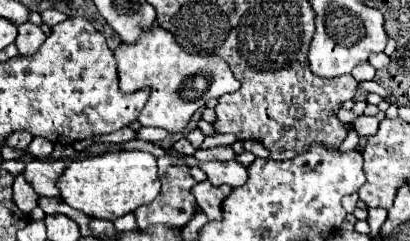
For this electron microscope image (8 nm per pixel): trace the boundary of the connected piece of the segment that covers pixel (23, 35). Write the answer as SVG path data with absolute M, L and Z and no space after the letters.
M20 24L18 26L18 38L16 38L16 46L18 46L18 52L20 54L34 54L40 46L42 46L42 42L46 40L46 34L38 28L38 26L34 26L34 24Z

